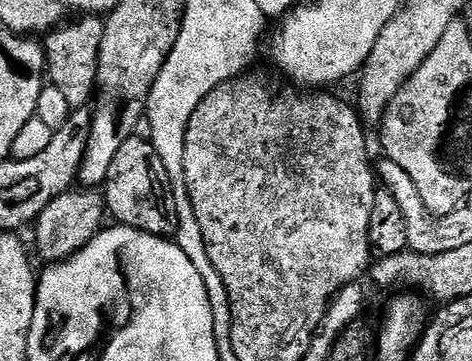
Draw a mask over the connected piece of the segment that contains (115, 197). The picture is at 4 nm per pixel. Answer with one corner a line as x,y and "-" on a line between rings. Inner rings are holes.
134,135
121,144
111,162
111,171
107,171
103,196
108,216
116,224
156,237
169,239
174,236
175,214
169,200
167,167
163,167
163,159
159,159
159,151
155,151
152,141

